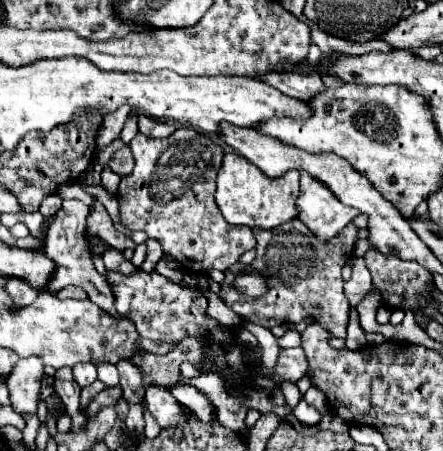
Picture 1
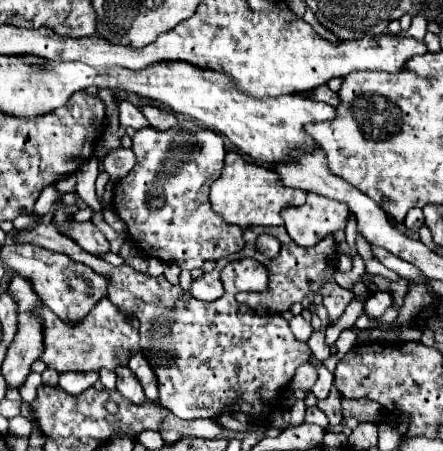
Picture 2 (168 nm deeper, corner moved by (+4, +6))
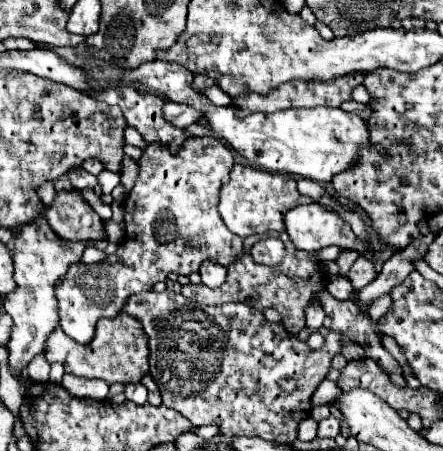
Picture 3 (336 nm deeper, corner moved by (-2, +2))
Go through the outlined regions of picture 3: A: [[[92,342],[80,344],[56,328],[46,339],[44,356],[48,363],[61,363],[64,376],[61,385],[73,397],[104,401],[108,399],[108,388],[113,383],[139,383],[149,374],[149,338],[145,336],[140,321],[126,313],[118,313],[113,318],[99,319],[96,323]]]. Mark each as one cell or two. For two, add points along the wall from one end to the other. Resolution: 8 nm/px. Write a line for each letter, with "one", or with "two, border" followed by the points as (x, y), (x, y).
A: two, border (64, 372), (86, 378), (98, 378), (108, 385)

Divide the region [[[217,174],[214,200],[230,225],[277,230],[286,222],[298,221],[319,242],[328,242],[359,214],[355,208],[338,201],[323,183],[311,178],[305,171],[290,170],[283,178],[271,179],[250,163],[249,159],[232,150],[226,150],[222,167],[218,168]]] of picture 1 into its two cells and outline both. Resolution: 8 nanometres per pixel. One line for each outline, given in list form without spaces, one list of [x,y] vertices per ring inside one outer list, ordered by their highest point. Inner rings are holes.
[[[226,150],[217,174],[214,200],[230,225],[277,230],[286,222],[297,221],[296,200],[300,191],[301,172],[290,170],[283,178],[271,179],[239,152]]]
[[[305,171],[301,172],[296,204],[297,221],[305,225],[319,242],[328,242],[338,235],[359,214],[355,208],[338,201],[323,183]]]

